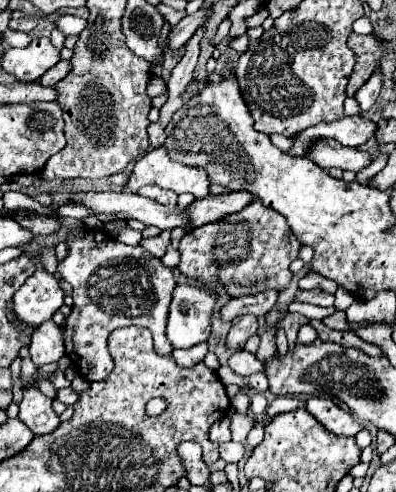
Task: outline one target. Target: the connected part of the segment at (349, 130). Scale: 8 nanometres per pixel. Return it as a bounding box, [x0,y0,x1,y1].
[289,117,377,155]

